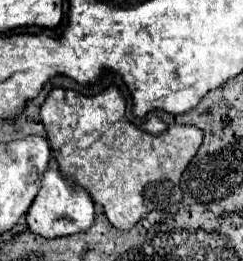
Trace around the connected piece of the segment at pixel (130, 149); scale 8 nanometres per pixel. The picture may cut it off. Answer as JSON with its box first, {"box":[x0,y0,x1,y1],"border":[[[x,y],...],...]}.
{"box":[41,85,203,229],"border":[[[109,85],[93,97],[55,87],[41,105],[41,121],[47,129],[47,139],[61,171],[85,187],[95,203],[103,205],[107,219],[117,229],[131,229],[139,219],[147,215],[147,211],[169,209],[171,205],[179,203],[179,179],[203,143],[203,131],[195,125],[169,125],[159,135],[151,135],[139,129],[125,117],[125,97],[115,85]]]}

